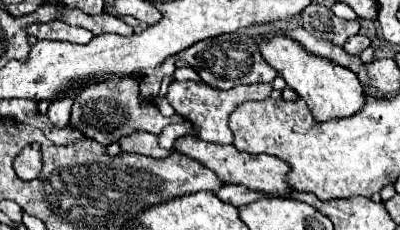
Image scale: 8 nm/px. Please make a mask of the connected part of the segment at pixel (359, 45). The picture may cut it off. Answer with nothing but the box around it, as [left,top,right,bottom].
[345,34,371,54]

